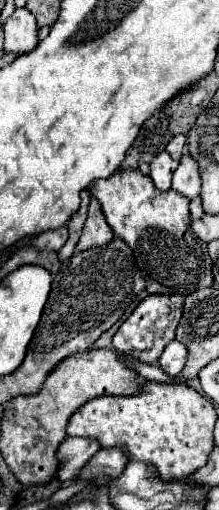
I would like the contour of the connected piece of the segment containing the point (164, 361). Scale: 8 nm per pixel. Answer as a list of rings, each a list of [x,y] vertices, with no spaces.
[[[172,341],[170,345],[166,345],[164,353],[160,355],[158,365],[162,367],[162,371],[170,377],[178,377],[184,369],[184,361],[186,361],[186,349],[184,345],[178,345],[176,341]]]

